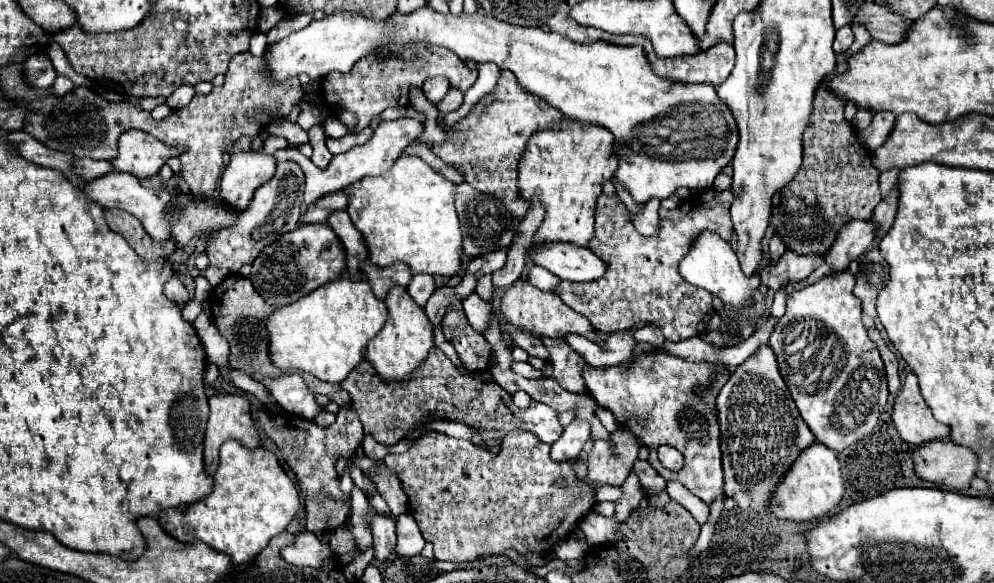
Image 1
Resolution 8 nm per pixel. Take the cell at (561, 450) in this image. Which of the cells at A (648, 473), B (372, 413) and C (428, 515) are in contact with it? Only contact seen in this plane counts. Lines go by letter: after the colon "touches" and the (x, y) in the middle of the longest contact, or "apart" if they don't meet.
A: apart
B: touches (559, 436)
C: touches (555, 461)

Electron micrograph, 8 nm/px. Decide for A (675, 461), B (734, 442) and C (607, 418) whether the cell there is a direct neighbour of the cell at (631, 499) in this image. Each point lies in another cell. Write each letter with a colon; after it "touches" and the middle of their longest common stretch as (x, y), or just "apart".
A: apart
B: apart
C: apart

